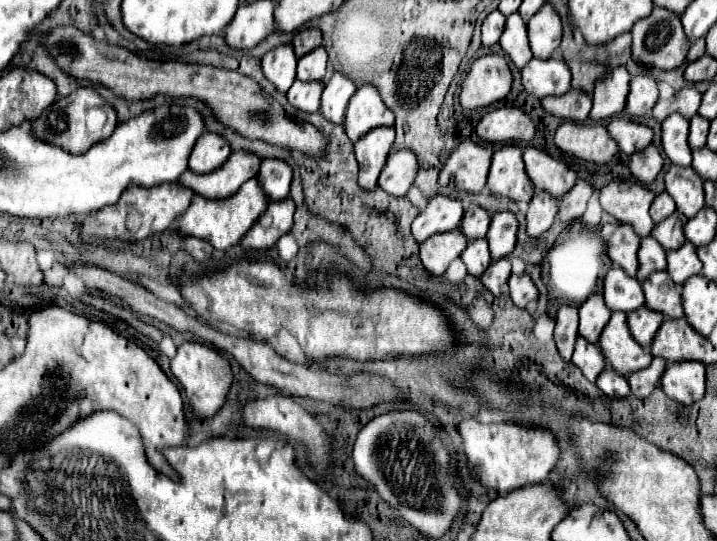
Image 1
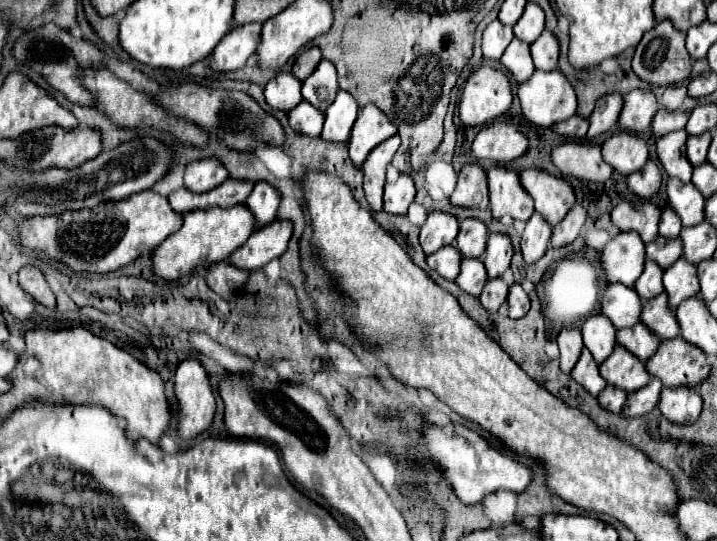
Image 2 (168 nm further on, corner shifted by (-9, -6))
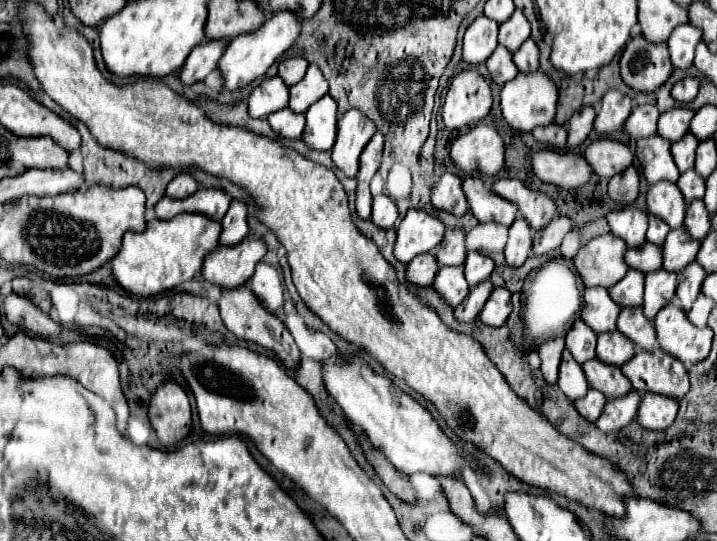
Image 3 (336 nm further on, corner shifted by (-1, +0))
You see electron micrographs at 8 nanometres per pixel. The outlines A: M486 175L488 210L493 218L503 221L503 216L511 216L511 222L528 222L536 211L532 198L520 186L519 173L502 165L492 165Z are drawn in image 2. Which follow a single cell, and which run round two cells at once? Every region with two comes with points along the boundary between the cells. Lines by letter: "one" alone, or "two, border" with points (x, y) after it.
A: one

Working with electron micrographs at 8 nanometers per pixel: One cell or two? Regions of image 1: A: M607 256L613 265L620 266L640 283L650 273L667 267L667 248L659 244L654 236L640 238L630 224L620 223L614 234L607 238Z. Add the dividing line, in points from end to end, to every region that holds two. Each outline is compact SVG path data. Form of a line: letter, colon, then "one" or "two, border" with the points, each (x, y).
A: two, border (641, 238), (636, 255), (638, 260), (636, 276)

